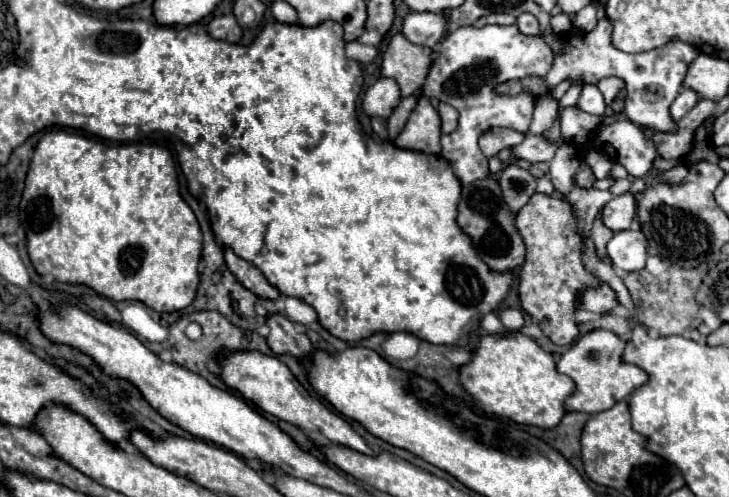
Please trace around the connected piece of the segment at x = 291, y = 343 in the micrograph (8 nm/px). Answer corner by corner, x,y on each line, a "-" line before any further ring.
274,313
274,315
268,315
266,319
266,325
270,327
270,333
266,337
270,349
276,353
276,355
284,355
284,353
292,353
296,355
298,359
306,357
312,353
312,343
306,335
298,333
294,323
280,315
280,313

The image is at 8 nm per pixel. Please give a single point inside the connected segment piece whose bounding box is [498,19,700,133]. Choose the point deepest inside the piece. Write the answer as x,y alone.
653,79

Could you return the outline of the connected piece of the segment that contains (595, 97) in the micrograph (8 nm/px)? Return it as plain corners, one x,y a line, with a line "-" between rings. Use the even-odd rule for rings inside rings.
584,85
578,107
586,113
600,115
600,117
606,113
606,101
604,101
604,97
596,85

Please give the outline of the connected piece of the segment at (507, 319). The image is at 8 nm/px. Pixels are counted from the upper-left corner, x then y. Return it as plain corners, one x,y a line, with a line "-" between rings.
504,309
498,315
500,315
500,321
504,323
504,327
508,331
518,331
524,325
524,315
516,309

